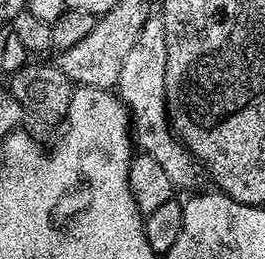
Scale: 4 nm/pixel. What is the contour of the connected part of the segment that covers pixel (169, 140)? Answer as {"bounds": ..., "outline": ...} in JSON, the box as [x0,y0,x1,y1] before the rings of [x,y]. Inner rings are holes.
{"bounds":[117,16,201,190],"outline":[[[148,16],[143,30],[137,35],[137,43],[129,50],[117,86],[117,96],[131,115],[133,141],[142,152],[147,153],[157,163],[165,175],[175,184],[176,190],[194,190],[199,181],[201,166],[186,145],[175,136],[171,118],[167,116],[167,92],[165,91],[165,27],[162,16]]]}

